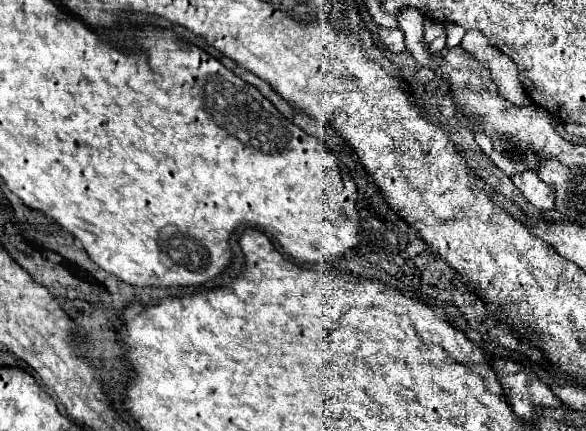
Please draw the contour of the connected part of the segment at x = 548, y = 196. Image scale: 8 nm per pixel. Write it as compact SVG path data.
M524 171L522 175L514 175L512 181L524 193L524 197L532 205L536 205L536 209L540 211L554 209L554 189L546 185L542 179L538 179L534 171Z

